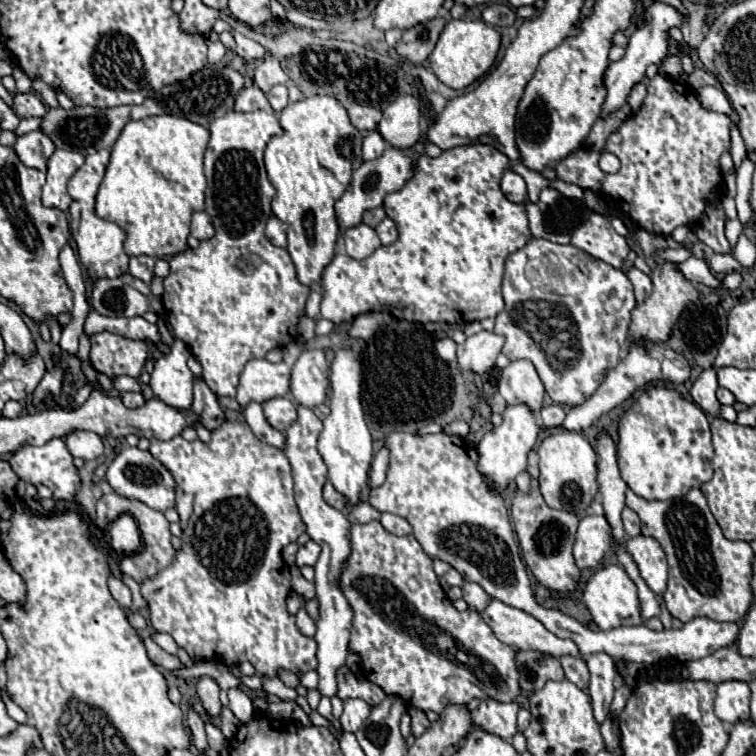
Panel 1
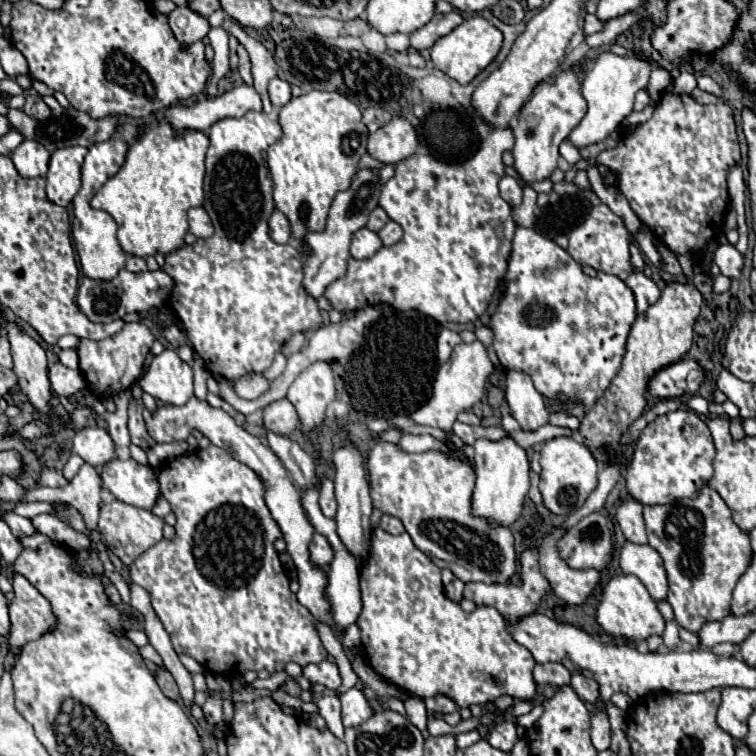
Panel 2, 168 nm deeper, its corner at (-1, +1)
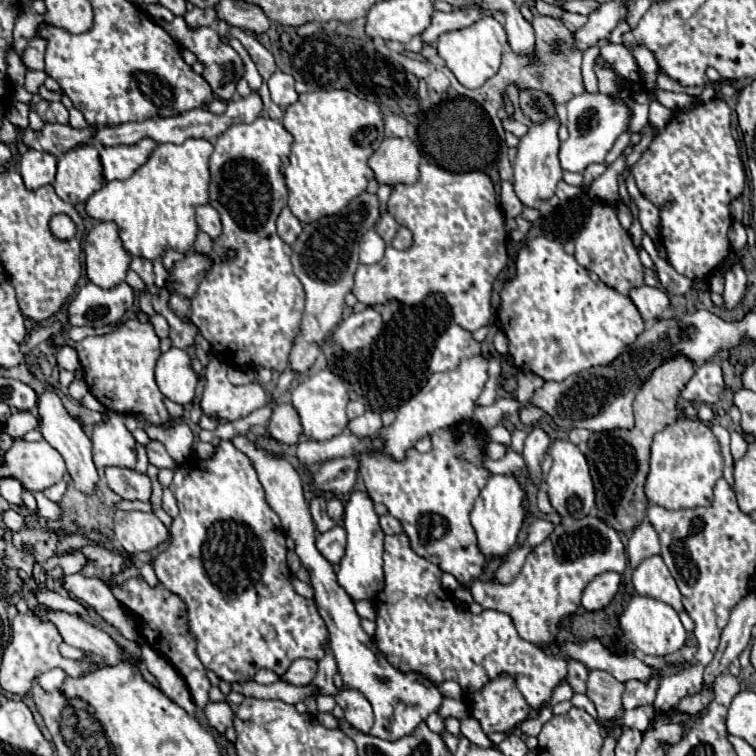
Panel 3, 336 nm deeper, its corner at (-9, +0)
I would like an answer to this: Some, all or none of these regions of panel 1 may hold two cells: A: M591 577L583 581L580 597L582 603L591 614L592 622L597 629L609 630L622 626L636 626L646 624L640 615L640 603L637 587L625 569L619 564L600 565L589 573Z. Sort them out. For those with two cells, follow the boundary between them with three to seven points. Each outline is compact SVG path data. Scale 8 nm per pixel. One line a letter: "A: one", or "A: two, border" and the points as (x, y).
A: one

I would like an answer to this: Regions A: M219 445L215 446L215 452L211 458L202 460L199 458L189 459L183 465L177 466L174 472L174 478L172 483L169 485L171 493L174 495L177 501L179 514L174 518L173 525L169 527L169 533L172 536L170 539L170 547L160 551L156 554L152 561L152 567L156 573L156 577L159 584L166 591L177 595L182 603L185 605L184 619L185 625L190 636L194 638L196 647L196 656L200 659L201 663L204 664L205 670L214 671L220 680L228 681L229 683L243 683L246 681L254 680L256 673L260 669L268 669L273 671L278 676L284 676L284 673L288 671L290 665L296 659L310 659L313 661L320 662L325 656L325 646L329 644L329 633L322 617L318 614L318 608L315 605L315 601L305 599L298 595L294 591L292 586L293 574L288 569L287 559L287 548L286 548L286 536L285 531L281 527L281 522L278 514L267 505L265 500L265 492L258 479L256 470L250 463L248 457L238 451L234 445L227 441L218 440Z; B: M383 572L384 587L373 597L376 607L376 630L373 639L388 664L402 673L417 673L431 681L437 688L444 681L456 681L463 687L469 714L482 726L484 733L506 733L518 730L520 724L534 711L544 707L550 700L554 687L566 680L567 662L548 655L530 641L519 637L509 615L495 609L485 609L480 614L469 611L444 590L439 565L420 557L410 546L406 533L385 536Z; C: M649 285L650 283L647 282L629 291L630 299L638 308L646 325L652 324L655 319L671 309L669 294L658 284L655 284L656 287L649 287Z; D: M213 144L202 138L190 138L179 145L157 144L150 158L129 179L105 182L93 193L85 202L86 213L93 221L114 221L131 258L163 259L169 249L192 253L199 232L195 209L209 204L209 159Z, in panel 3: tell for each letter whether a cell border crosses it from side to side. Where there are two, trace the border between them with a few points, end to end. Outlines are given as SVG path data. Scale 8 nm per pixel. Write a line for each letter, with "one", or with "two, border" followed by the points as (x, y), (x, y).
A: one
B: two, border (464, 691), (479, 691), (490, 680), (507, 675), (532, 712)
C: one
D: one

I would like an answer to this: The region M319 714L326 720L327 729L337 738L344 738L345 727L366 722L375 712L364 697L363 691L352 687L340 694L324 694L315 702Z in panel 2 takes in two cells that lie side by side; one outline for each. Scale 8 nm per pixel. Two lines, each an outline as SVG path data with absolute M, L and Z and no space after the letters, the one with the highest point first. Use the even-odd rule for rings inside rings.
M352 687L339 695L341 717L345 727L354 727L366 722L375 712L364 697L363 691Z
M324 694L315 702L319 714L326 720L327 729L337 738L344 738L345 726L341 717L341 702L337 694Z

